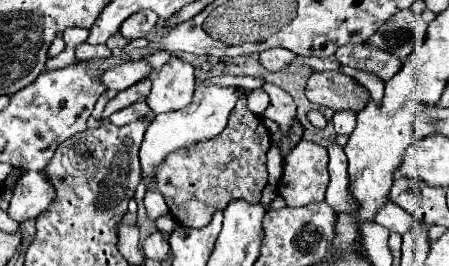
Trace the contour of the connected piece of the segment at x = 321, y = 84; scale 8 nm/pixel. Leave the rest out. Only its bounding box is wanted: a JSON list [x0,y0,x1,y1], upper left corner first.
[306,70,370,112]

